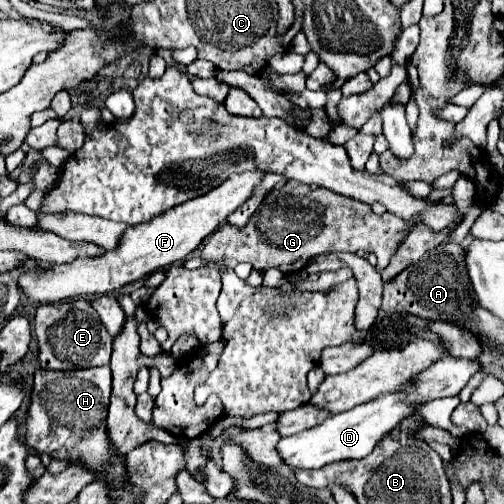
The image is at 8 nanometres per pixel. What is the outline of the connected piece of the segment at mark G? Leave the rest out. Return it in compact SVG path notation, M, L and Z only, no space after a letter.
M289 180L281 190L271 192L261 202L245 226L239 228L225 222L219 230L215 230L203 246L201 256L213 262L225 256L223 260L231 268L239 262L249 262L253 270L259 272L279 268L285 274L295 274L319 254L363 250L375 252L381 264L379 270L383 270L411 230L411 224L389 212L377 216L367 204L347 200L345 196L335 196L335 192L327 192L325 188L311 190L307 184Z

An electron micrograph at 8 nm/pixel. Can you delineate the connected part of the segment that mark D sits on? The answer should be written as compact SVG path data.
M405 394L379 396L377 400L371 400L369 404L361 404L361 406L347 410L347 412L329 416L323 424L319 424L315 428L281 438L277 444L277 452L279 452L281 460L293 470L315 470L325 464L349 460L349 458L359 460L359 458L365 458L367 454L371 454L375 444L387 432L391 432L403 418L411 416L417 408L419 406L409 404Z

